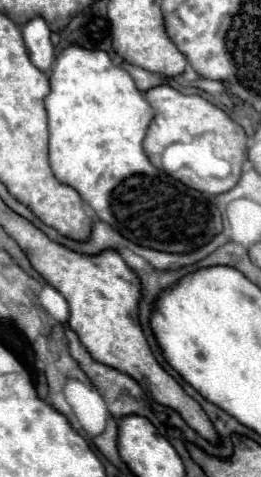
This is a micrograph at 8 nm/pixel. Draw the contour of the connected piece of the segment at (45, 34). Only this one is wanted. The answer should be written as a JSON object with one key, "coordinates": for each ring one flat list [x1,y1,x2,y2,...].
{"coordinates":[[35,16,21,26,21,34,23,34,31,62,39,70,47,72,53,64,53,54,55,54,55,48,53,48,51,38,49,38,51,30,49,30,47,22,41,16]]}

